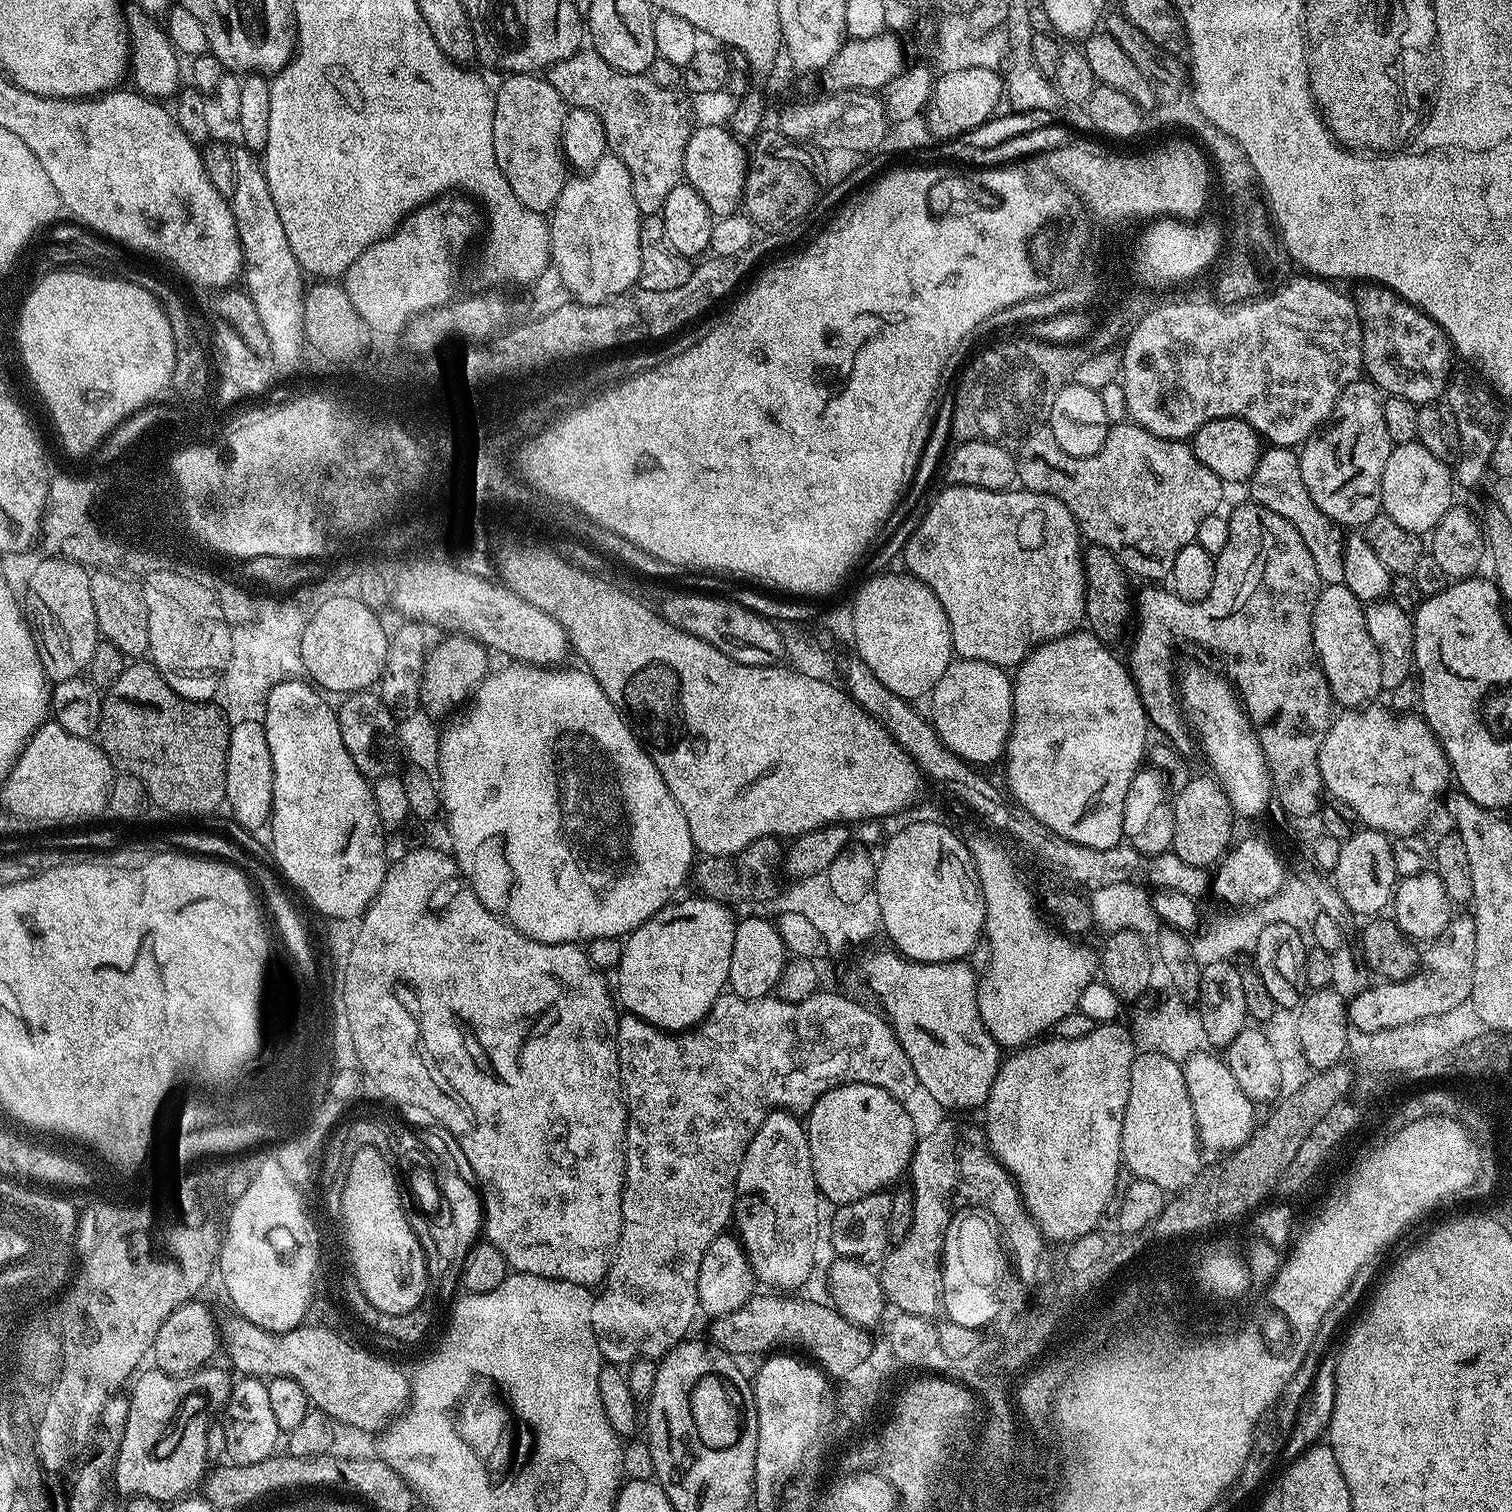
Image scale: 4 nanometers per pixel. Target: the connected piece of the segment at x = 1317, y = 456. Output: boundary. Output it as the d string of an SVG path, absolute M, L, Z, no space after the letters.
M1361 378L1346 386L1334 406L1331 419L1331 423L1309 436L1299 449L1302 482L1306 482L1306 490L1310 490L1310 498L1314 498L1318 510L1322 510L1331 520L1341 526L1363 526L1381 515L1382 470L1386 470L1386 458L1390 458L1394 447L1390 434L1386 434L1382 396L1376 385L1367 378Z

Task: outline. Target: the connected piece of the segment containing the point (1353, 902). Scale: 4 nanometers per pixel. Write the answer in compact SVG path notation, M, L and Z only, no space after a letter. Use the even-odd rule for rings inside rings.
M1361 830L1342 843L1342 854L1338 854L1338 866L1334 873L1334 883L1342 902L1360 918L1372 918L1383 908L1389 907L1393 899L1398 877L1394 866L1392 840L1383 832Z

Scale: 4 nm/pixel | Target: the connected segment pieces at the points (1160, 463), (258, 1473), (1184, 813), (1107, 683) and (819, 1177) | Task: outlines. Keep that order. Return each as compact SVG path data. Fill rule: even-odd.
M1135 422L1112 424L1106 442L1093 456L1066 454L1047 426L1037 426L1020 441L1015 458L1016 475L1027 491L1058 498L1072 512L1085 541L1101 544L1113 552L1125 572L1141 576L1144 582L1164 582L1171 577L1178 550L1196 543L1198 526L1219 509L1216 507L1226 491L1222 481L1198 462L1185 441L1155 436Z
M275 1454L265 1461L253 1465L227 1466L220 1468L207 1481L208 1491L206 1496L217 1509L240 1508L243 1504L252 1504L255 1500L263 1501L265 1496L276 1491L277 1488L286 1486L312 1486L323 1489L329 1480L334 1480L338 1470L332 1460L323 1459L320 1456L310 1458L298 1458L287 1454Z
M1193 775L1186 782L1181 792L1175 793L1172 809L1174 810L1174 838L1171 851L1191 868L1211 869L1228 851L1233 843L1232 816L1234 809L1230 798L1224 793L1219 780L1208 776Z
M1077 630L1068 636L1059 636L1046 644L1035 648L1014 672L1013 685L1013 731L1009 737L1009 746L1006 750L1008 760L1008 788L1007 791L1016 795L1015 803L1030 814L1049 832L1060 835L1070 842L1080 843L1086 847L1096 847L1106 850L1121 843L1124 834L1124 811L1126 810L1126 794L1130 790L1130 782L1137 772L1141 771L1146 760L1146 749L1150 743L1150 721L1146 710L1142 706L1142 698L1138 694L1136 684L1132 680L1132 673L1128 665L1111 652L1105 641L1098 639L1088 630Z
M840 1084L816 1099L807 1113L808 1120L806 1116L806 1131L816 1187L827 1203L829 1200L832 1206L839 1206L875 1197L879 1188L895 1185L895 1180L909 1171L918 1131L911 1114L904 1108L907 1107L901 1101L873 1084Z

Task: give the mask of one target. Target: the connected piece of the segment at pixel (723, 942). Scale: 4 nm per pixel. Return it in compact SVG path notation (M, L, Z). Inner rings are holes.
M699 898L700 900L680 900L669 903L667 906L654 913L646 923L636 928L627 939L624 940L624 953L620 959L620 967L615 969L616 984L620 987L620 996L618 992L618 1000L621 1005L625 1004L627 1011L633 1016L637 1016L640 1020L645 1020L647 1024L652 1024L655 1028L663 1028L665 1032L679 1034L689 1031L696 1027L701 1020L705 1020L708 1011L714 1006L714 1002L725 991L728 983L728 975L730 974L730 954L734 950L734 934L736 933L737 921L732 920L732 916L727 907L718 903L716 900L707 898Z

